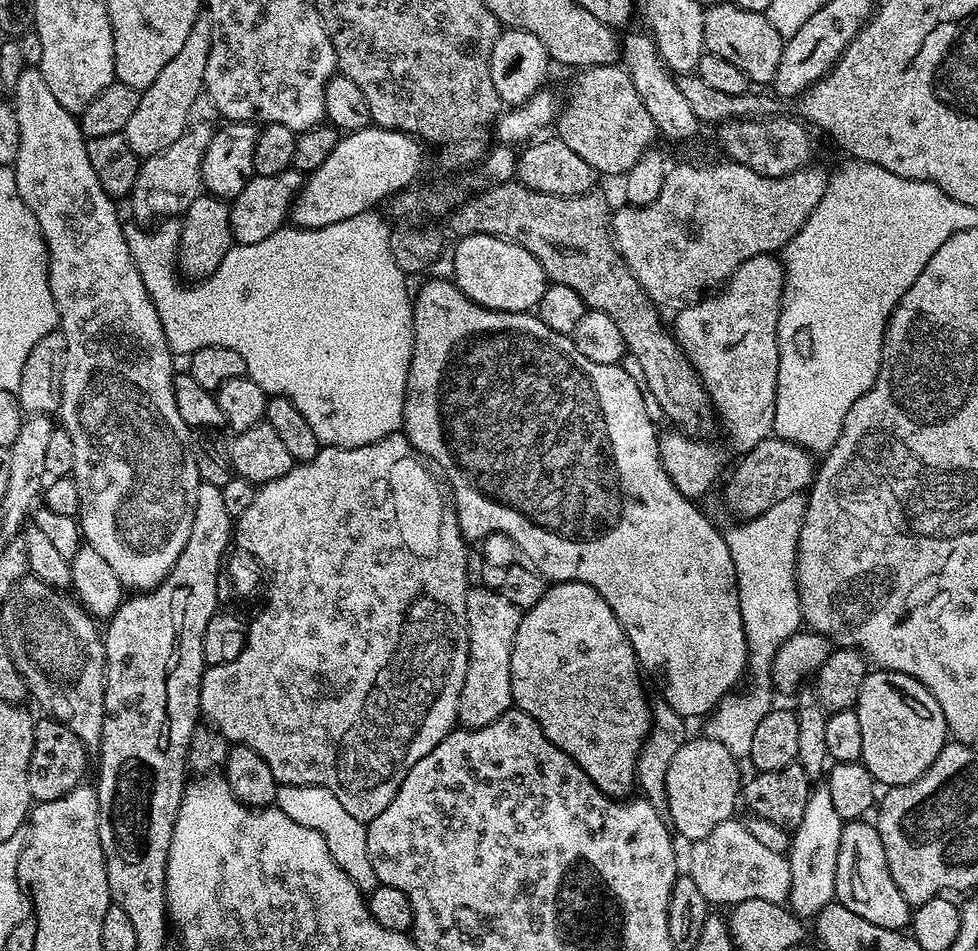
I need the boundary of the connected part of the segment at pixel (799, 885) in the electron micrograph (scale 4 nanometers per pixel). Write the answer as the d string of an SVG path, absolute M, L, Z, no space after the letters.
M817 783L808 793L802 822L798 822L798 826L791 833L790 847L786 853L792 879L786 904L793 915L799 918L815 917L822 906L836 900L838 842L842 840L845 823L838 810L834 810L827 783Z

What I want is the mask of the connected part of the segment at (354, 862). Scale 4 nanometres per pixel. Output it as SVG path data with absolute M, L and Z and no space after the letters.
M281 784L276 789L274 804L282 810L282 814L286 814L286 818L294 818L294 822L302 822L302 826L310 826L310 830L318 830L318 834L326 838L326 846L330 846L334 862L338 862L338 866L350 874L361 892L367 894L376 887L378 881L374 874L374 862L370 862L367 823L347 812L346 806L338 802L333 792L309 784Z

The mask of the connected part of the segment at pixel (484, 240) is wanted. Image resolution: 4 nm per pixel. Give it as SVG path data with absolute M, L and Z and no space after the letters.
M488 234L461 237L453 245L453 281L475 304L503 312L535 309L548 285L541 263L522 246Z

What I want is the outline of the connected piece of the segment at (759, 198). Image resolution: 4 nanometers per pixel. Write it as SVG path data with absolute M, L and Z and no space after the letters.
M723 163L708 164L705 168L695 168L692 164L669 167L666 182L662 182L662 190L658 190L654 202L645 208L623 206L611 213L610 224L621 258L653 304L661 309L680 312L701 299L707 284L727 281L746 258L779 253L808 221L828 187L826 172L813 166L785 176L763 176L741 164Z

